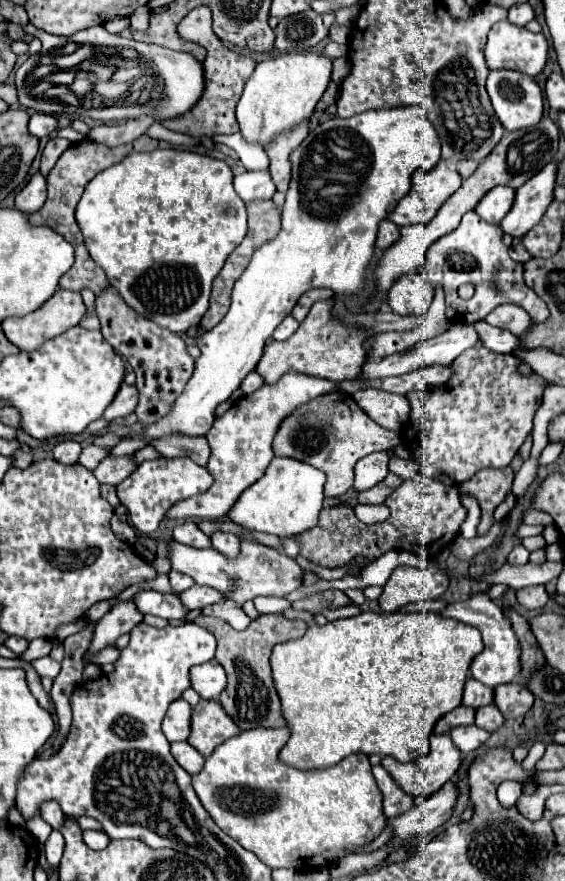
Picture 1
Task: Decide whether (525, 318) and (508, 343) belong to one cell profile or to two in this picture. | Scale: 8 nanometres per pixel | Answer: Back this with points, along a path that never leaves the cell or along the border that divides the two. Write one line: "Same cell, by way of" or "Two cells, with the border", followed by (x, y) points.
Two cells, with the border (485, 320), (493, 327), (506, 329), (520, 336)

